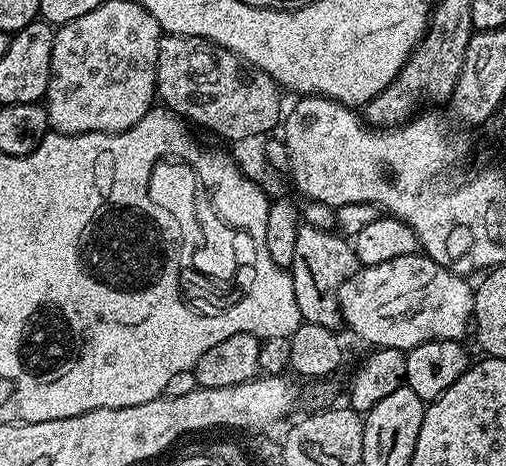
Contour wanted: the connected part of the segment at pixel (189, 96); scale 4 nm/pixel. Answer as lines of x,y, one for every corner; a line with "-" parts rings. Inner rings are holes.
164,34
159,41
155,89
158,98
188,124
196,123
223,139
266,136
280,126
279,84
243,62
219,43
188,35

